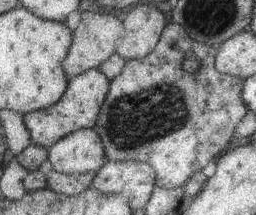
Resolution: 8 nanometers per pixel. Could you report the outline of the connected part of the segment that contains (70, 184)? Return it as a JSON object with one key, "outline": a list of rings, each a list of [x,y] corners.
{"outline":[[[48,160],[39,166],[39,171],[45,176],[48,189],[66,196],[74,196],[86,190],[91,186],[91,180],[94,178],[93,172],[71,175],[56,172]]]}

